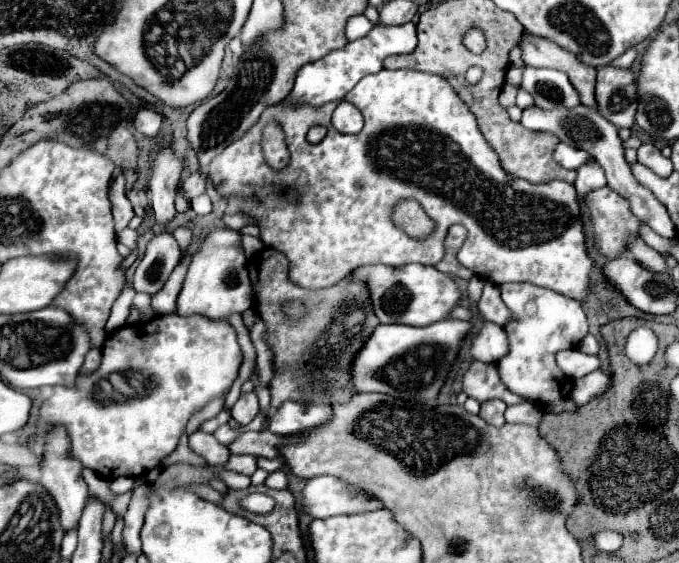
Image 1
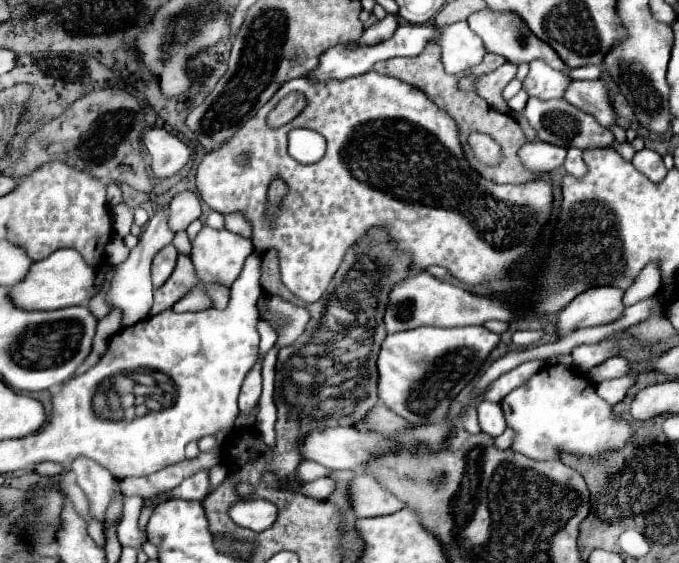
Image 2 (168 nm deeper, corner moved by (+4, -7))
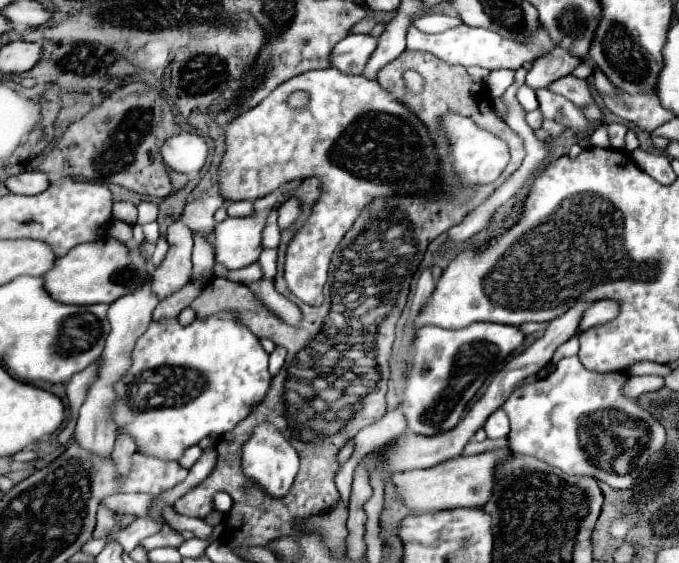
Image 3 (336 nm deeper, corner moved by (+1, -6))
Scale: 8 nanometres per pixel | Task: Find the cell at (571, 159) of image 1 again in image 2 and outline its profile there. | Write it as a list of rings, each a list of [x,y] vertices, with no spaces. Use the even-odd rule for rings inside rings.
[[[545,141],[525,143],[519,149],[519,159],[523,167],[531,173],[549,173],[563,165],[565,147],[553,147],[553,143],[545,143]]]

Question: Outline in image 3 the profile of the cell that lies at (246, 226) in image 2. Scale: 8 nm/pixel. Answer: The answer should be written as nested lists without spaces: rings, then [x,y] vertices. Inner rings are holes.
[[[244,200],[244,202],[228,202],[228,216],[230,218],[246,218],[254,214],[254,204]]]

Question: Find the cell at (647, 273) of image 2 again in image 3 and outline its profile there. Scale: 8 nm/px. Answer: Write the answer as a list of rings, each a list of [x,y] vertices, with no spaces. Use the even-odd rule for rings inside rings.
[[[598,300],[592,310],[588,310],[580,322],[580,330],[588,330],[592,326],[602,326],[614,320],[620,314],[620,304],[616,300]]]

